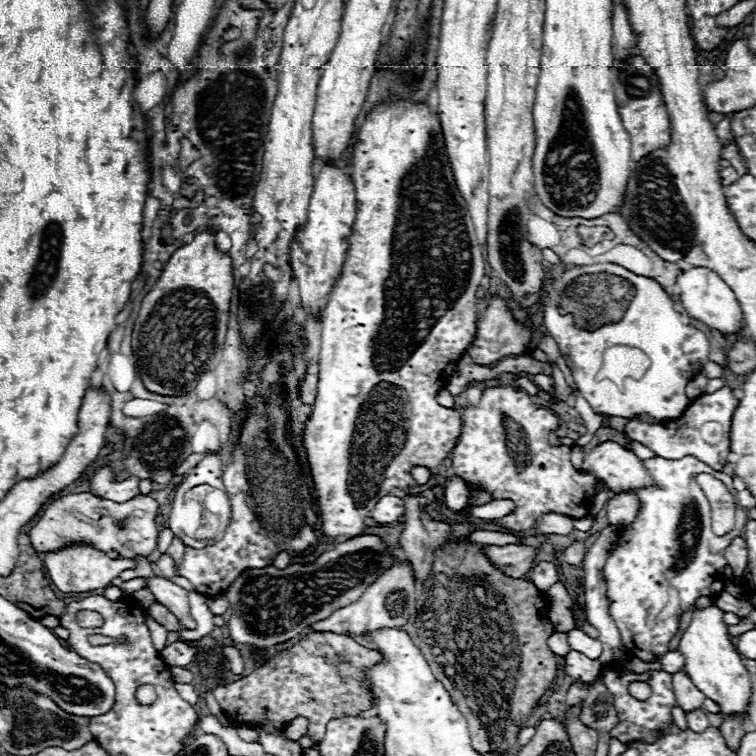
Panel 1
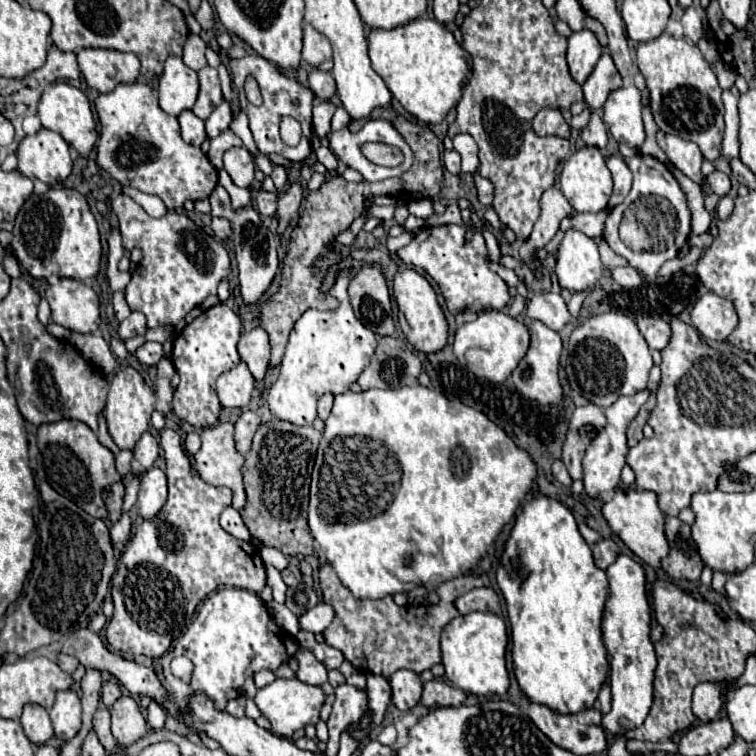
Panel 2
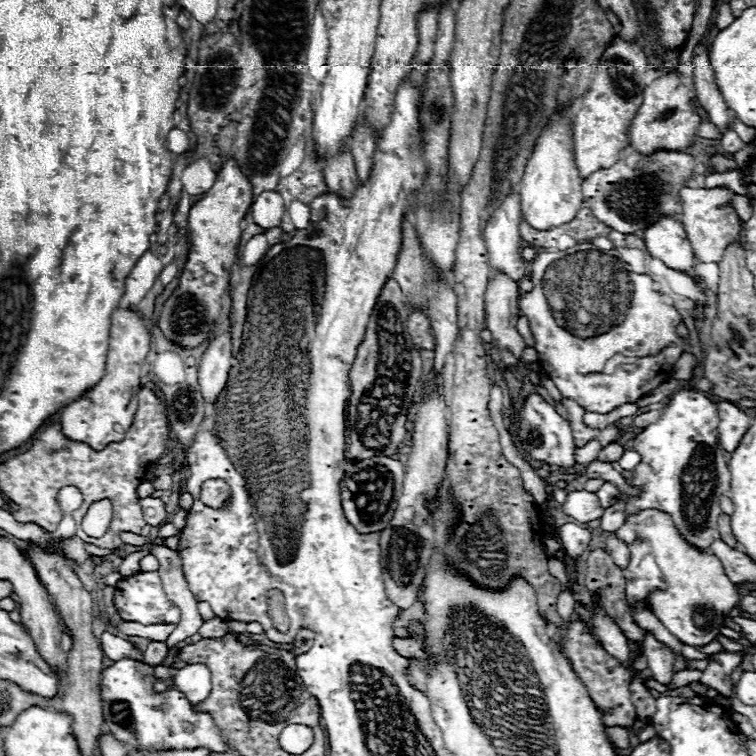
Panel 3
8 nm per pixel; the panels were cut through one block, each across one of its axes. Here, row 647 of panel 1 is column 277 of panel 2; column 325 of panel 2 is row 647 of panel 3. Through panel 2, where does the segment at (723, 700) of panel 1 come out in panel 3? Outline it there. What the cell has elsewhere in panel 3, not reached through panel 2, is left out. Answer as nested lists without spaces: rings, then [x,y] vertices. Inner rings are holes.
[[[644,510],[636,516],[630,516],[624,522],[624,526],[618,528],[614,534],[626,542],[632,542],[636,536],[650,540],[656,564],[662,570],[664,580],[668,584],[668,588],[664,592],[656,592],[652,596],[652,606],[654,606],[658,620],[682,644],[700,648],[700,646],[716,640],[720,636],[718,628],[724,626],[728,612],[740,600],[734,584],[724,574],[722,564],[718,564],[718,558],[708,552],[700,552],[700,550],[688,546],[676,532],[670,516],[660,510]]]

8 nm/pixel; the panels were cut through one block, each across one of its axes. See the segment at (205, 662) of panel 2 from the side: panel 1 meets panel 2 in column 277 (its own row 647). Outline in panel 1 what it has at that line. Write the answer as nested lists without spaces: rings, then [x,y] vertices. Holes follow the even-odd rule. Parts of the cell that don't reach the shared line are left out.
[[[656,456],[654,460],[644,460],[644,464],[646,464],[648,472],[652,474],[656,486],[636,492],[636,496],[642,502],[640,514],[636,516],[634,524],[624,526],[624,530],[620,532],[620,540],[618,540],[616,548],[610,552],[610,556],[602,568],[602,574],[604,574],[604,582],[608,586],[610,616],[614,618],[614,624],[620,630],[624,646],[630,656],[642,658],[646,662],[646,656],[640,656],[640,654],[644,651],[648,652],[648,650],[642,648],[640,636],[648,624],[650,600],[660,600],[660,608],[664,608],[664,604],[668,600],[668,588],[712,588],[714,592],[721,592],[725,586],[726,558],[724,558],[724,548],[730,544],[730,540],[734,536],[742,534],[742,528],[744,528],[748,516],[746,516],[746,510],[740,504],[736,504],[734,530],[730,530],[724,536],[716,536],[710,526],[710,504],[708,504],[704,492],[700,490],[700,486],[696,484],[696,474],[708,472],[708,474],[716,476],[718,480],[722,480],[724,486],[728,486],[728,490],[732,490],[732,478],[712,470],[708,464],[702,464],[694,456],[684,456],[680,460],[662,460]]]

